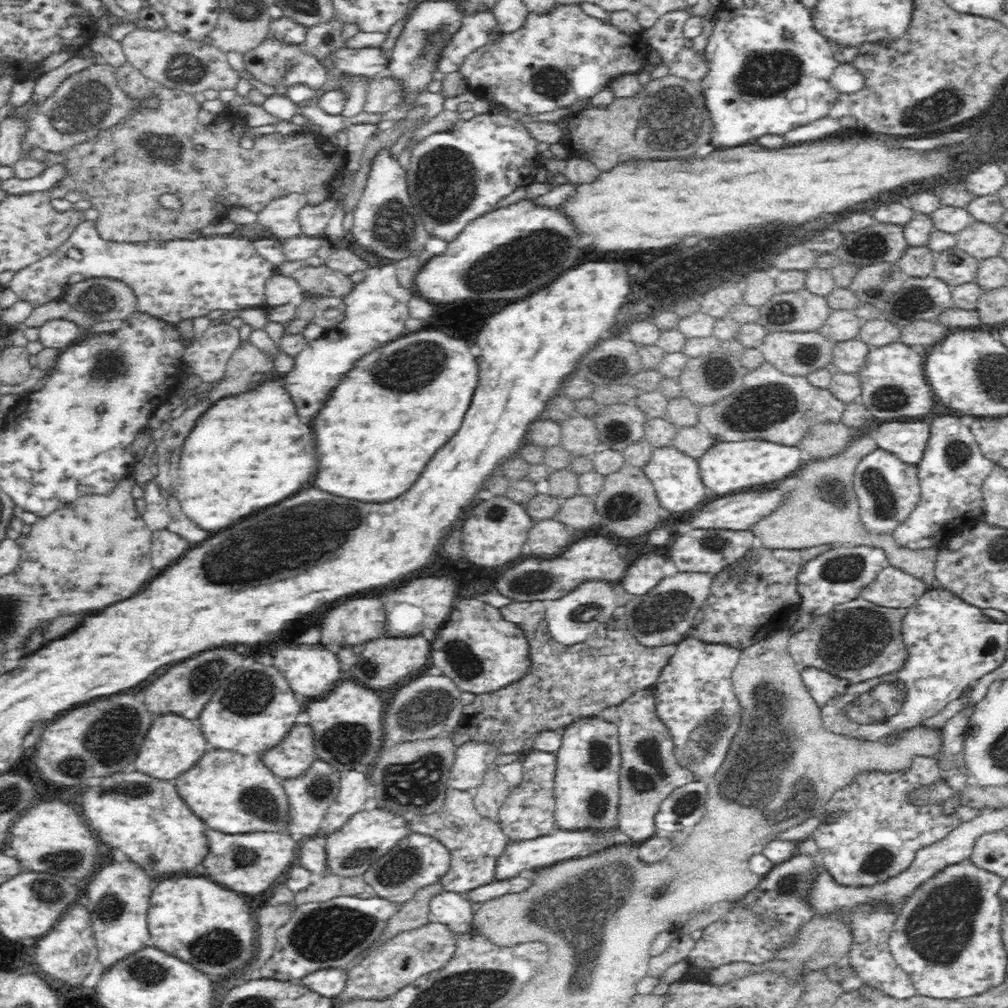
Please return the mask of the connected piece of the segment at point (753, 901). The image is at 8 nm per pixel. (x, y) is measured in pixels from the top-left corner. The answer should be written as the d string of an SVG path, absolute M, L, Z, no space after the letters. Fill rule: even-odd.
M812 853L794 855L790 860L777 863L761 883L745 894L742 899L732 904L732 912L728 912L728 920L719 920L703 929L703 936L695 941L690 952L689 968L682 982L709 982L712 970L746 962L752 965L764 965L778 959L778 952L790 944L798 944L802 938L802 928L816 918L817 909L812 903L813 884L817 876L826 873L820 864L818 855ZM700 970L700 972L698 972Z

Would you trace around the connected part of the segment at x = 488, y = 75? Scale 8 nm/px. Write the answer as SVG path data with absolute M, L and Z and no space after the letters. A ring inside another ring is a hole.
M560 3L554 12L550 12L550 14L546 15L529 13L523 27L524 28L520 28L518 32L501 33L494 42L482 46L482 48L478 48L478 51L474 51L471 55L468 55L460 65L460 68L458 68L460 74L464 76L464 80L469 90L479 97L485 98L490 103L504 106L504 108L510 110L510 112L530 116L555 112L555 110L569 107L584 99L596 96L596 94L598 94L598 92L600 92L612 78L617 78L618 76L626 75L627 73L633 74L636 70L640 70L641 67L644 67L647 64L647 54L649 49L647 48L647 45L643 43L643 39L640 36L626 35L610 22L606 23L602 21L602 19L588 16L588 14L585 14L582 11L580 6L574 6L574 4L569 5Z

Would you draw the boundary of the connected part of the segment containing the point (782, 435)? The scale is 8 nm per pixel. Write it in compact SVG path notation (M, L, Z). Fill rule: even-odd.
M764 362L747 371L734 395L700 406L698 426L708 431L718 443L760 439L798 447L812 428L822 423L842 422L845 410L845 402L838 400L828 389L810 384L807 377L787 375Z

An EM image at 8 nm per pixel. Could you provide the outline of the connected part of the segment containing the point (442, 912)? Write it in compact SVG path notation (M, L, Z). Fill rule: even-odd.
M444 890L433 898L429 910L438 918L438 923L448 926L458 936L474 931L471 903L466 895Z

